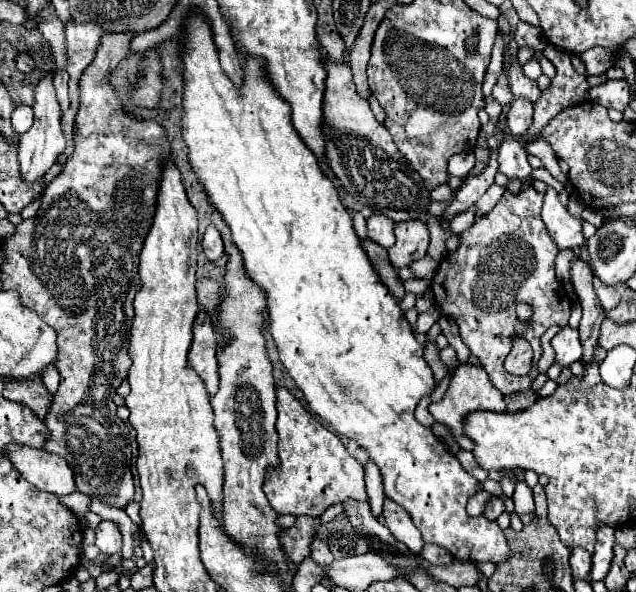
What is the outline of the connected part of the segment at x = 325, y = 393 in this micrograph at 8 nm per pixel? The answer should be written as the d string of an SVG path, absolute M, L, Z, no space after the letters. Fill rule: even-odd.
M191 16L185 22L185 34L187 34L187 50L183 56L183 78L185 78L185 100L183 100L183 138L189 146L189 162L193 166L193 170L197 172L199 182L203 184L205 194L209 196L209 202L219 210L219 214L223 216L223 220L229 224L231 234L233 234L233 242L235 246L243 252L245 258L245 268L249 272L249 276L265 290L267 294L267 314L269 314L269 332L273 336L273 340L277 342L279 348L279 356L281 362L285 364L285 368L289 370L291 378L295 380L295 384L301 388L311 412L315 412L331 430L335 430L337 434L343 434L347 438L353 438L355 444L363 450L369 452L369 458L379 466L381 476L383 476L383 484L385 484L385 496L389 496L391 500L399 502L413 518L417 530L421 532L423 540L429 544L437 544L443 546L455 560L465 562L465 560L473 560L473 562L503 562L505 558L509 558L509 544L507 538L503 534L503 530L499 528L497 522L487 520L485 516L469 516L465 512L467 500L471 496L475 496L481 488L481 482L477 482L473 476L469 476L465 472L465 468L461 466L461 462L449 454L445 450L445 446L441 444L441 440L437 440L431 432L431 428L419 424L415 420L415 408L419 404L421 398L429 396L435 390L435 378L433 372L429 370L429 364L423 358L423 346L417 342L409 322L405 320L405 314L399 308L399 302L389 294L389 290L383 286L383 282L379 280L377 272L373 270L373 266L369 264L367 256L363 254L363 248L359 244L359 238L355 236L353 230L353 222L349 212L345 210L345 206L339 200L339 194L335 190L335 186L331 186L331 180L321 174L319 164L315 154L303 144L303 140L299 138L299 134L293 130L291 124L291 108L289 104L279 98L279 94L273 90L273 86L269 84L269 80L263 74L263 62L247 58L245 60L245 84L241 86L241 90L237 90L233 86L233 82L225 76L225 72L219 68L219 58L217 58L217 48L213 46L213 38L211 38L211 30L205 18L201 16Z

